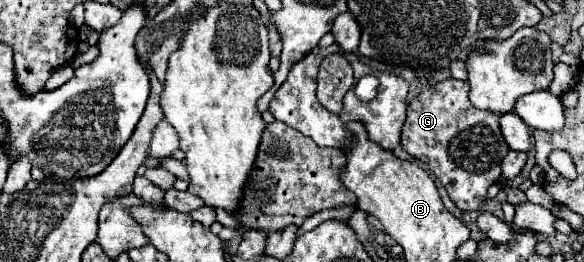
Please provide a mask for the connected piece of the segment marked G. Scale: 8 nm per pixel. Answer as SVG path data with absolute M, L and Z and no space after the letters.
M449 78L445 82L439 82L435 88L429 88L421 92L417 98L413 98L413 102L407 108L407 120L401 132L401 144L413 158L427 164L429 172L447 188L457 208L461 208L463 212L479 212L487 202L489 186L501 178L501 162L511 150L501 134L499 118L501 114L475 110L475 106L471 106L467 80Z

